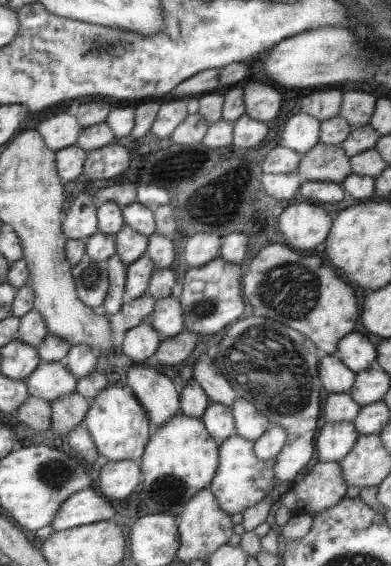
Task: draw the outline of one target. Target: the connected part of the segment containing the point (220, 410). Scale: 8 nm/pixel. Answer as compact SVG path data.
M210 402L200 418L205 423L208 433L219 445L224 443L228 437L237 433L233 411L230 406Z

